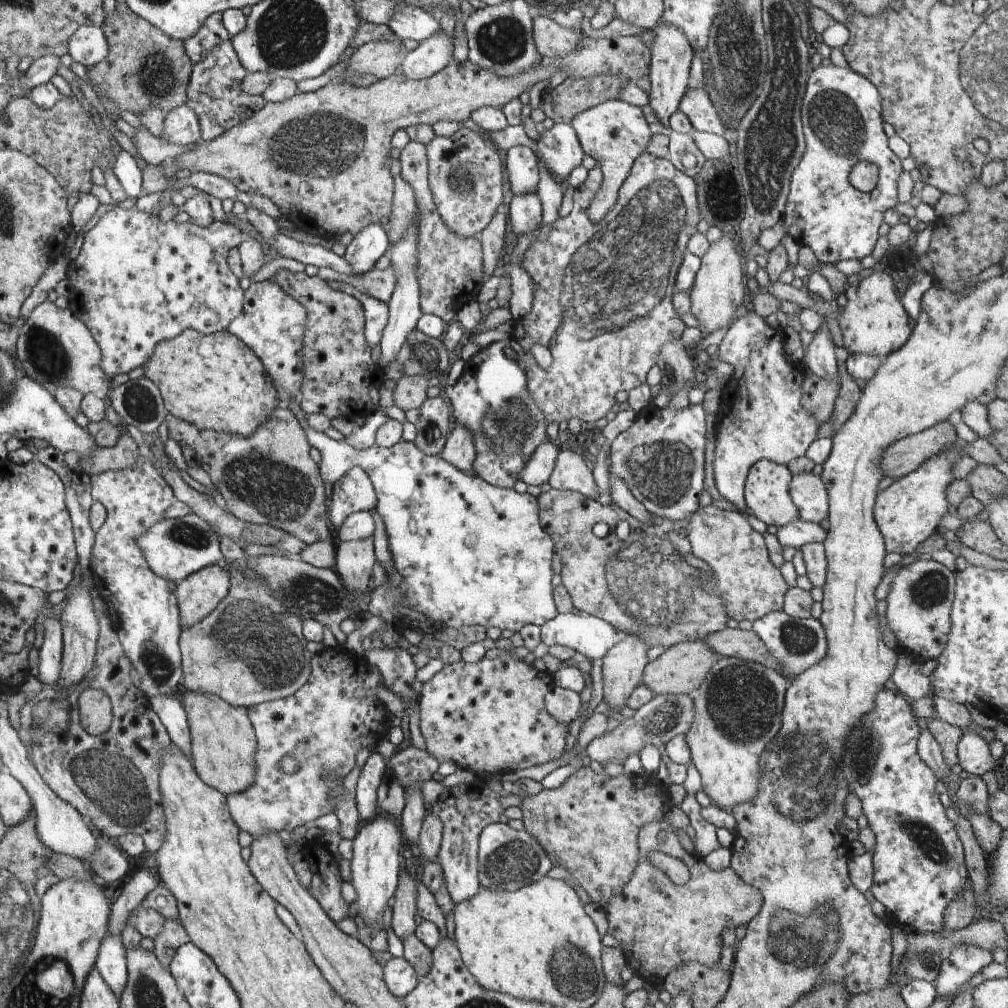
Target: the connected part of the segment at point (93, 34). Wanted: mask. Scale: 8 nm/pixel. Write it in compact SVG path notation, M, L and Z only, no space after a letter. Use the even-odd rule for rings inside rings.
M82 25L69 40L69 54L84 66L101 63L109 53L109 44L101 27Z

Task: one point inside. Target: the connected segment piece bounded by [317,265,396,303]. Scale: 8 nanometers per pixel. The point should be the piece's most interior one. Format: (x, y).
(380, 284)

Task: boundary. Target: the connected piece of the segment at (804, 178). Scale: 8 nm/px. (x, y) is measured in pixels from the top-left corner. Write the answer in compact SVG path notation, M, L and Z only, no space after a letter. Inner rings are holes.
M819 65L808 77L801 102L805 151L791 176L782 224L785 232L799 244L812 249L820 264L836 265L841 260L860 261L871 254L879 237L878 230L884 221L884 213L899 202L897 182L904 170L901 159L888 147L888 137L882 127L885 121L882 109L881 96L874 83L855 73L848 65ZM860 161L871 162L878 167L879 177L872 192L860 192L850 184L850 171Z

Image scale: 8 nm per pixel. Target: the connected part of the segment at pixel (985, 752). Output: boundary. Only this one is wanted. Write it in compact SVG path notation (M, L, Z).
M970 728L958 741L957 759L963 770L976 776L994 770L1000 763L992 757L985 738Z

